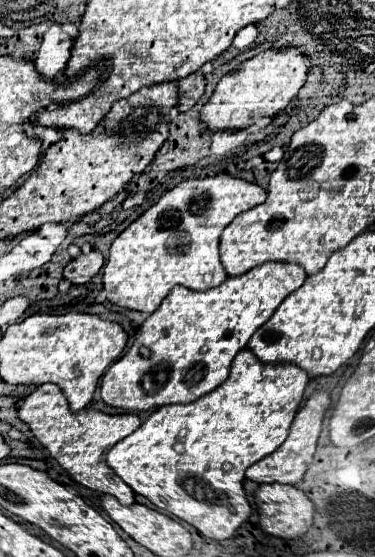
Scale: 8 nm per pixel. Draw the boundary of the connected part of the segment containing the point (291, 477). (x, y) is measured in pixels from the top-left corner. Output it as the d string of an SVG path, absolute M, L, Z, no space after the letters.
M314 392L306 400L304 408L300 408L298 414L294 416L294 422L290 426L286 442L278 450L274 450L266 458L262 458L254 466L250 466L246 470L246 478L254 480L258 484L262 484L262 482L268 482L268 484L272 484L272 482L278 482L278 484L298 484L298 482L302 482L304 472L308 470L308 466L312 462L314 450L316 450L316 440L318 440L320 430L322 430L322 418L324 418L324 412L328 410L328 406L330 406L328 392Z

